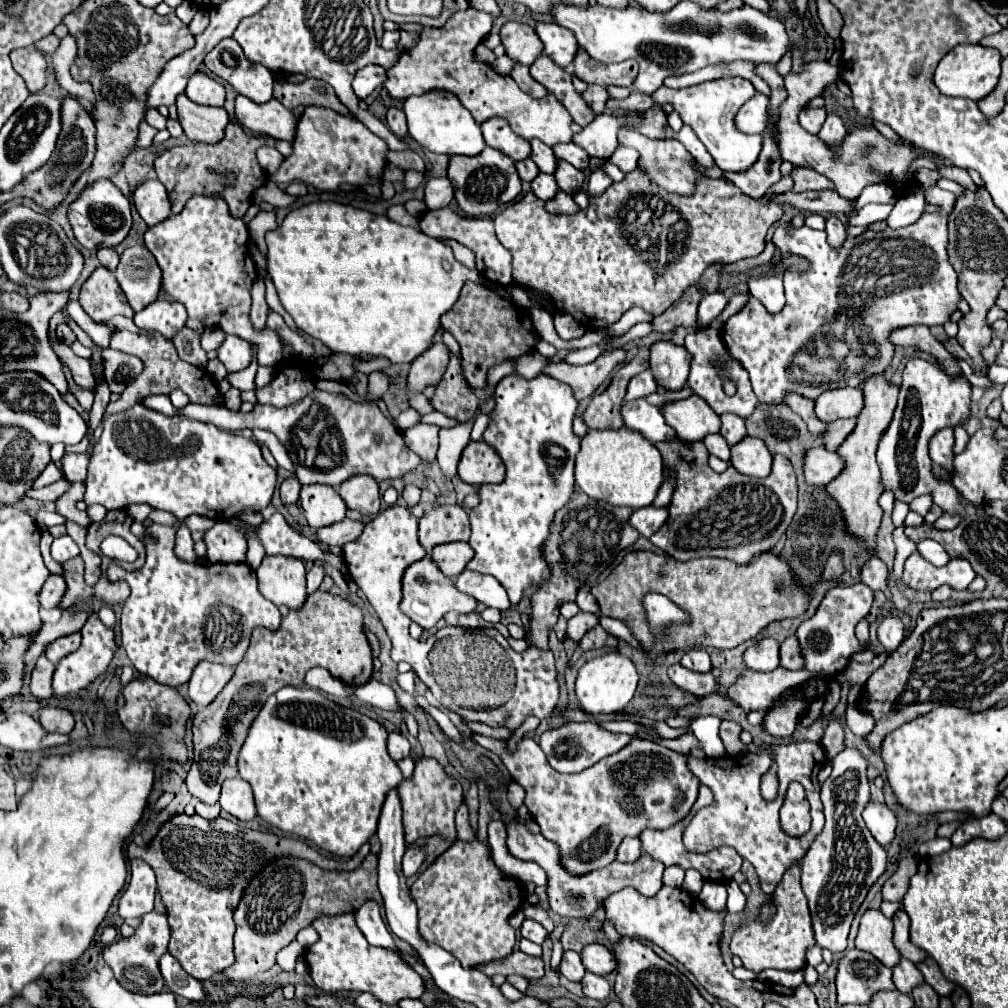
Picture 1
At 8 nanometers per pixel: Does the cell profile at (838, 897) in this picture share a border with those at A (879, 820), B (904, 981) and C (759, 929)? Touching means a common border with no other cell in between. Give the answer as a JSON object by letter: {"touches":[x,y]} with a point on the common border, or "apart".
{"A":{"touches":[868,828]},"B":"apart","C":{"touches":[807,903]}}

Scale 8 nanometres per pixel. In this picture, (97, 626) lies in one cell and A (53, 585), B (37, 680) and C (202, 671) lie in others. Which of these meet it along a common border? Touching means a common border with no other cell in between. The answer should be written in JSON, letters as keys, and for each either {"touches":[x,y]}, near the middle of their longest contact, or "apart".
{"A":"apart","B":{"touches":[52,680]},"C":"apart"}

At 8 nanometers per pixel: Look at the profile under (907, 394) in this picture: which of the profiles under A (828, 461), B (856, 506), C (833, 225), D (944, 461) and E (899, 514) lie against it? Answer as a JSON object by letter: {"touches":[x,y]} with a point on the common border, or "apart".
{"A":"apart","B":{"touches":[882,437]},"C":"apart","D":{"touches":[930,438]},"E":{"touches":[903,500]}}

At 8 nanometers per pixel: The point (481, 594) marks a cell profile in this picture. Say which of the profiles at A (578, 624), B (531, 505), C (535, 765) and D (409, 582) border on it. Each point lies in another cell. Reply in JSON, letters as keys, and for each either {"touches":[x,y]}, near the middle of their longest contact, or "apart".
{"A":"apart","B":{"touches":[495,578]},"C":"apart","D":{"touches":[464,592]}}

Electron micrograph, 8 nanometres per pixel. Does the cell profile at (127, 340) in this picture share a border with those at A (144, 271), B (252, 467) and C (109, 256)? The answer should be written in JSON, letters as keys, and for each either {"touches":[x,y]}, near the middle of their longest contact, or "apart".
{"A":"apart","B":{"touches":[123,409]},"C":"apart"}

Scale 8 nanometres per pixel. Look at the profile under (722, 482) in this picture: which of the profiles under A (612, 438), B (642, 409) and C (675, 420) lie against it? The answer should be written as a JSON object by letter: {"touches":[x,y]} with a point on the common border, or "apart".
{"A":{"touches":[662,460]},"B":{"touches":[666,441]},"C":{"touches":[689,442]}}

